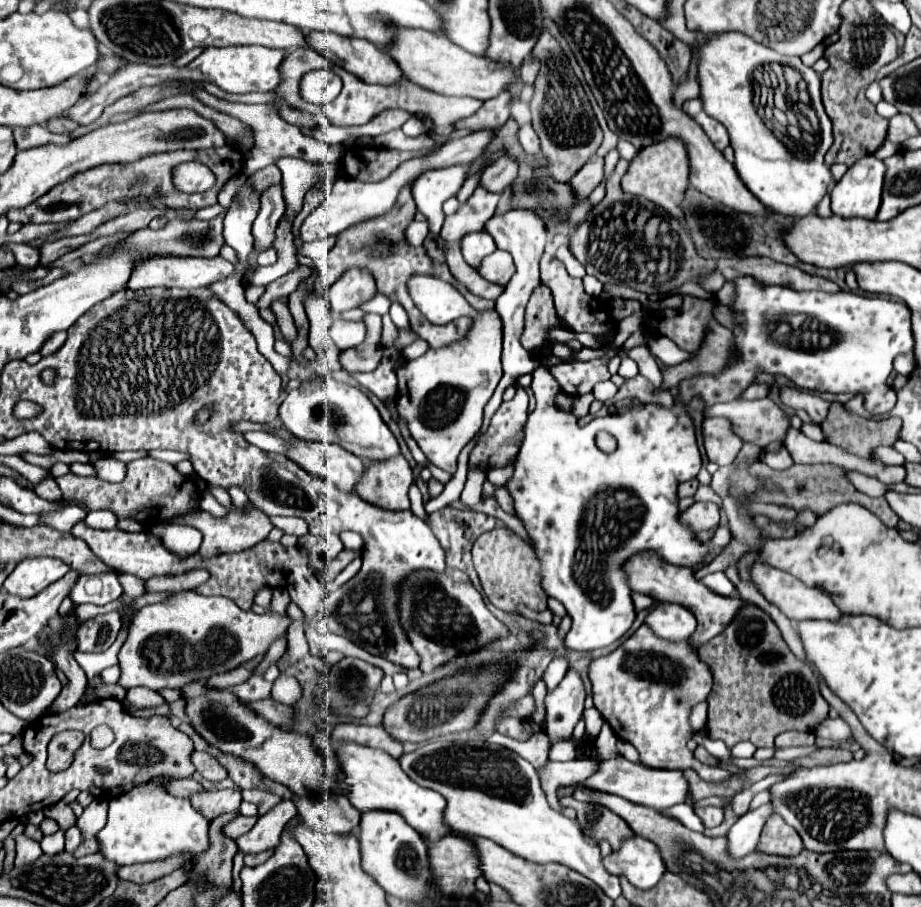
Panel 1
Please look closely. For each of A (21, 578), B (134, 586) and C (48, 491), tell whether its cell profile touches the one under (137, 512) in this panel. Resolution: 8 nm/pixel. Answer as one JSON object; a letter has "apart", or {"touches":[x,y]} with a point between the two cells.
{"A":"apart","B":"apart","C":{"touches":[59,488]}}

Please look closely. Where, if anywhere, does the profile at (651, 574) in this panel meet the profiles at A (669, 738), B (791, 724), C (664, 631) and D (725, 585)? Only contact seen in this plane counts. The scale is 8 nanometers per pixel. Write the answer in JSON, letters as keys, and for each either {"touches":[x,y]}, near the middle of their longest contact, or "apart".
{"A":{"touches":[691,645]},"B":{"touches":[724,628]},"C":{"touches":[685,608]},"D":{"touches":[713,591]}}

